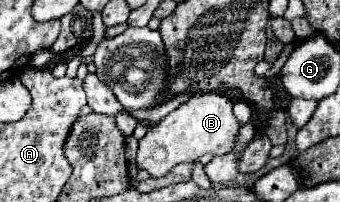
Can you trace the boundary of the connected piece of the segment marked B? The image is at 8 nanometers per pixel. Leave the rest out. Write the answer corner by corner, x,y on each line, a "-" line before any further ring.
209,92
195,94
189,102
167,114
159,124
153,124
149,132
139,140
137,168
147,170
151,176
165,176
175,164
195,162
203,154
225,154
231,150
239,132
239,124
233,116
233,102
225,94

